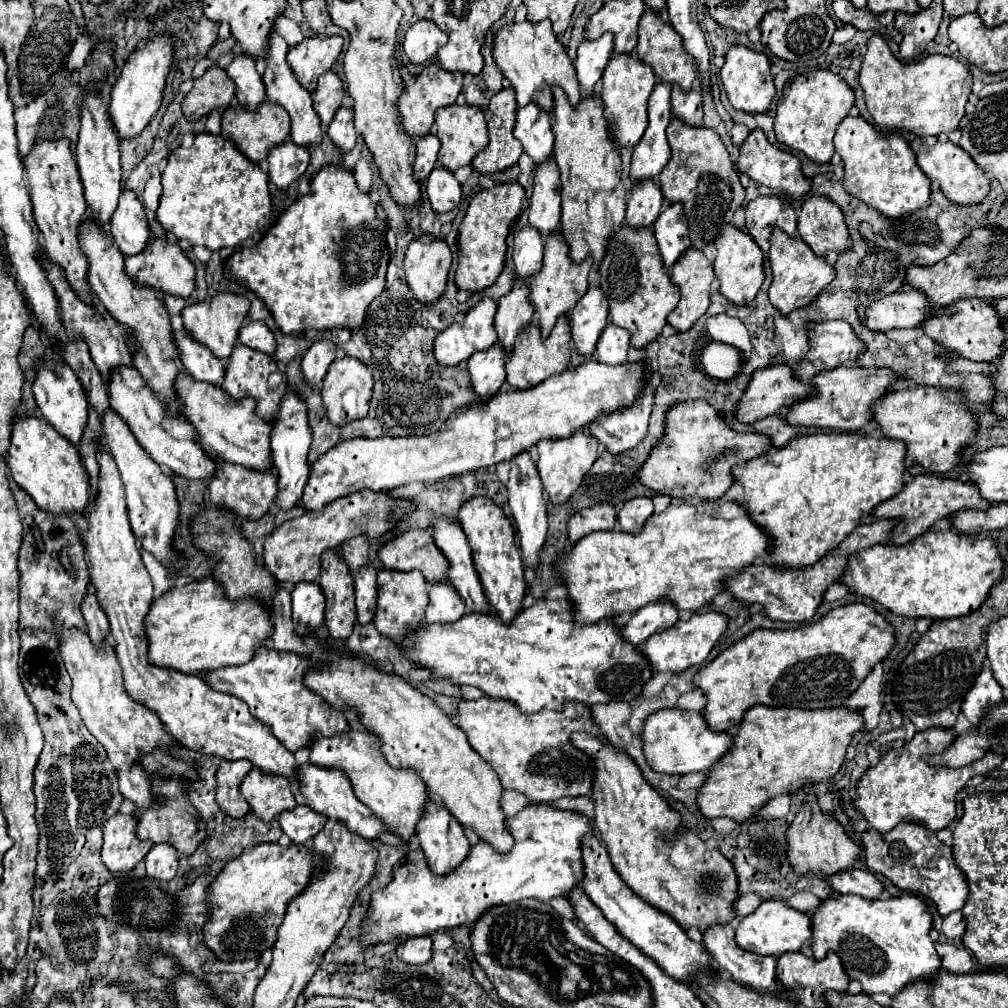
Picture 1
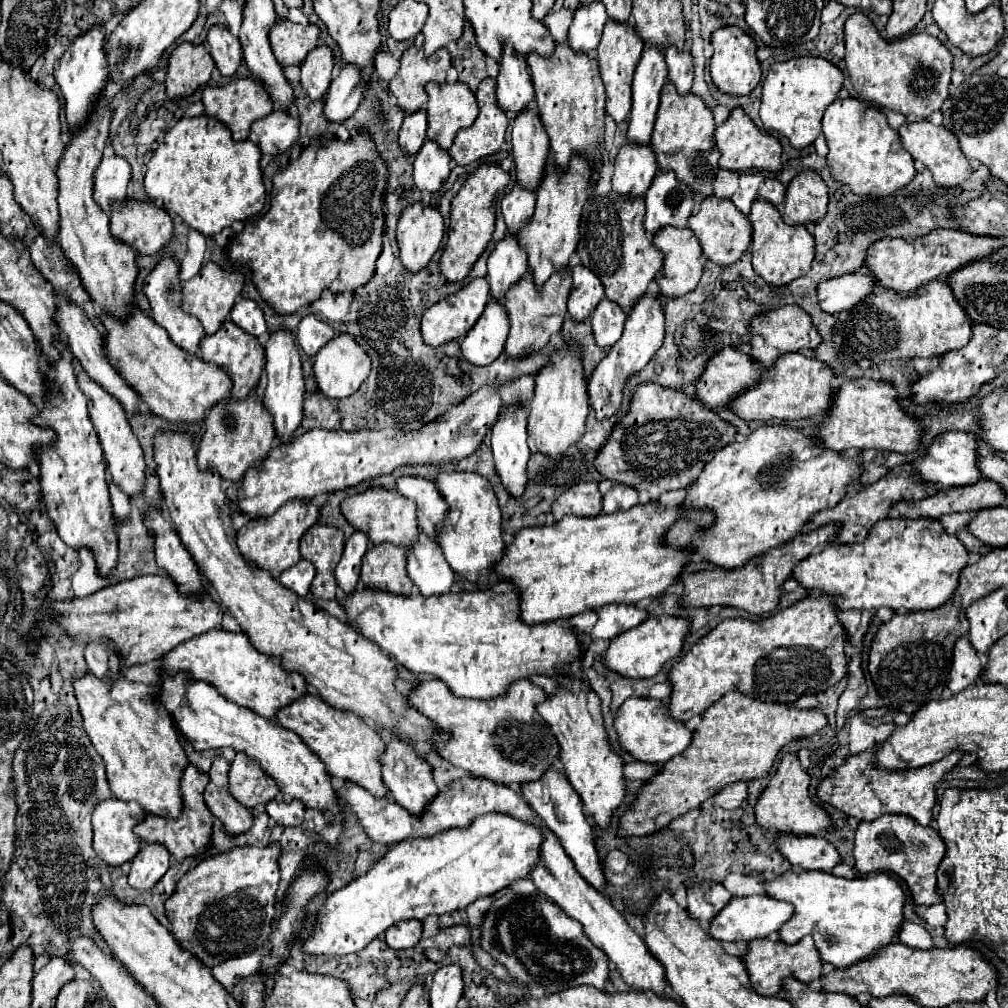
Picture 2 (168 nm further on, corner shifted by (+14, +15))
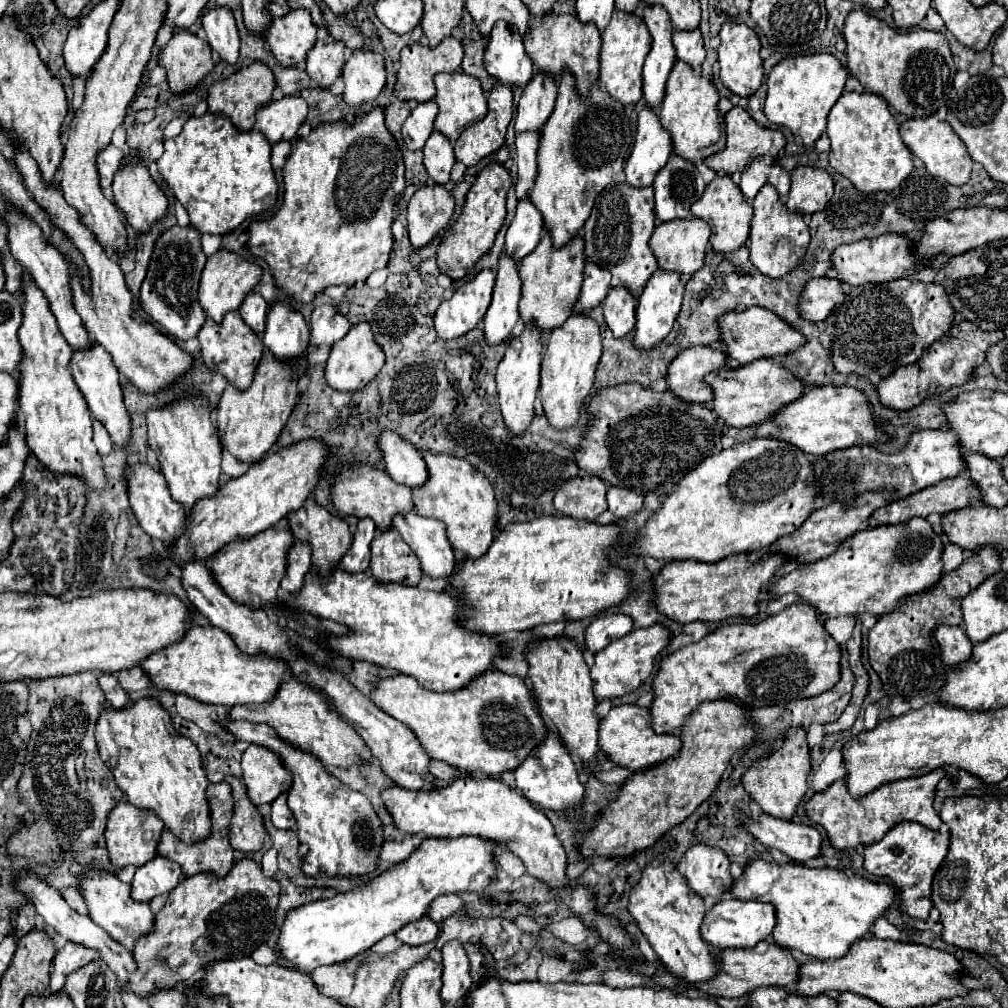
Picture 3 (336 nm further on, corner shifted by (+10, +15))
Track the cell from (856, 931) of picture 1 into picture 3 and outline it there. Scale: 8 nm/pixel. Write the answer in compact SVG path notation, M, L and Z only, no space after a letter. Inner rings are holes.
M754 859L730 885L734 899L768 901L776 907L774 941L786 949L798 949L814 959L838 959L848 953L852 943L870 935L874 919L882 917L894 901L894 889L884 883L872 883L858 875L846 877L838 869L810 869L800 863L778 865L774 861Z

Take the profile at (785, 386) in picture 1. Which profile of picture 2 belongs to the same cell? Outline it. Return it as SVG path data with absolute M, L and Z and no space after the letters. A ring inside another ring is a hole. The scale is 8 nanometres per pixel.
M724 347L708 361L704 375L696 383L696 395L710 409L726 407L732 401L732 397L738 397L738 393L744 393L746 389L750 389L750 385L756 385L758 377L762 377L762 371L764 371L764 367L760 367L752 359L752 355L748 355L736 347Z

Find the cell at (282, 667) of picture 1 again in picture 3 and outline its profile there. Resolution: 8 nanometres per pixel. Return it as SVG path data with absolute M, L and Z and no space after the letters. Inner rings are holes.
M190 625L180 641L152 653L140 667L150 677L152 687L160 691L182 693L222 707L266 703L274 697L280 681L288 677L288 665L264 655L242 653L230 635L214 625Z

